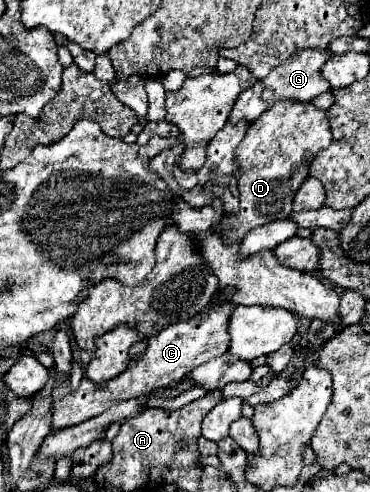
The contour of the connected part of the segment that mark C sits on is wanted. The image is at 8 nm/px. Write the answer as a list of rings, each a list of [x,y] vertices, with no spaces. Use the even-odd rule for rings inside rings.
[[[226,302],[220,306],[212,306],[210,310],[206,310],[204,316],[194,316],[192,320],[166,326],[156,338],[148,340],[148,348],[142,354],[128,360],[124,372],[120,372],[116,378],[110,378],[108,382],[92,384],[90,380],[82,378],[76,392],[70,392],[62,398],[52,398],[52,430],[62,430],[64,426],[76,426],[84,420],[90,420],[120,400],[148,394],[154,388],[172,386],[180,378],[184,378],[192,368],[224,354],[228,350],[226,326],[232,310],[234,304]]]

